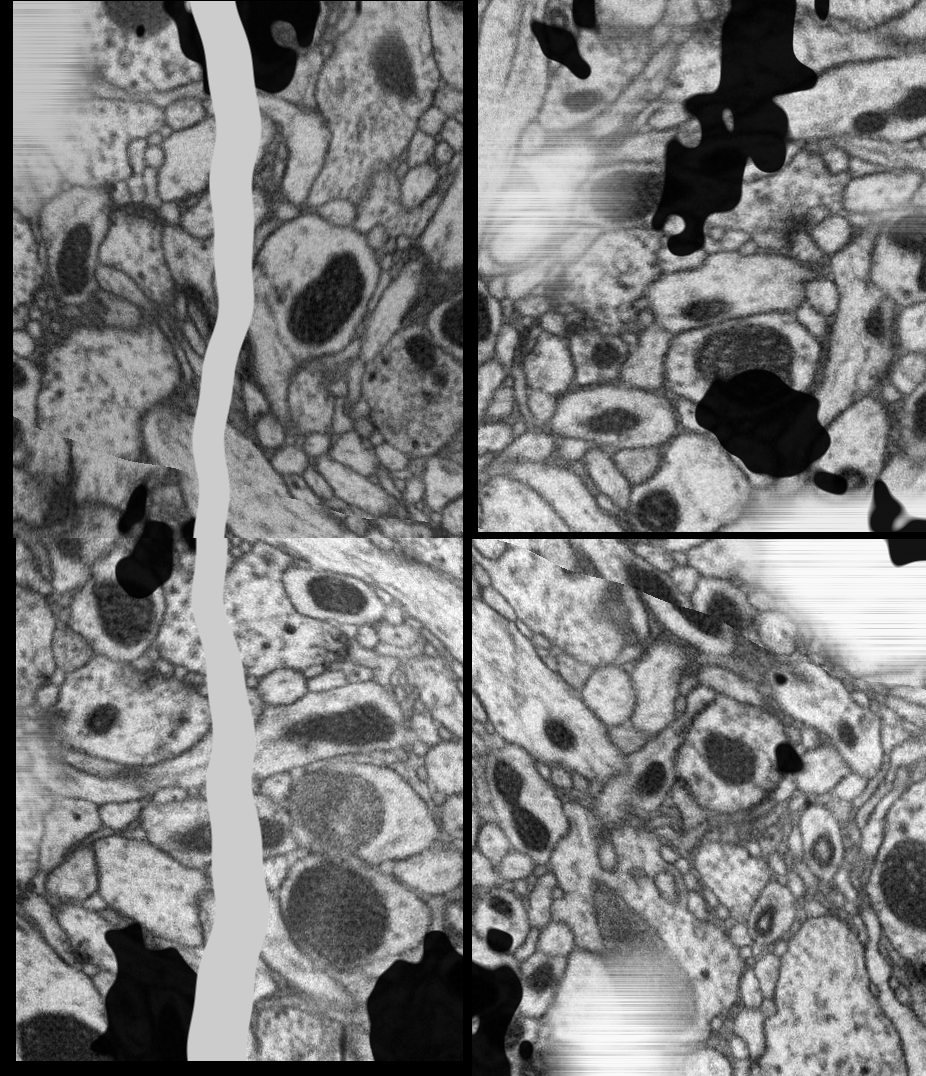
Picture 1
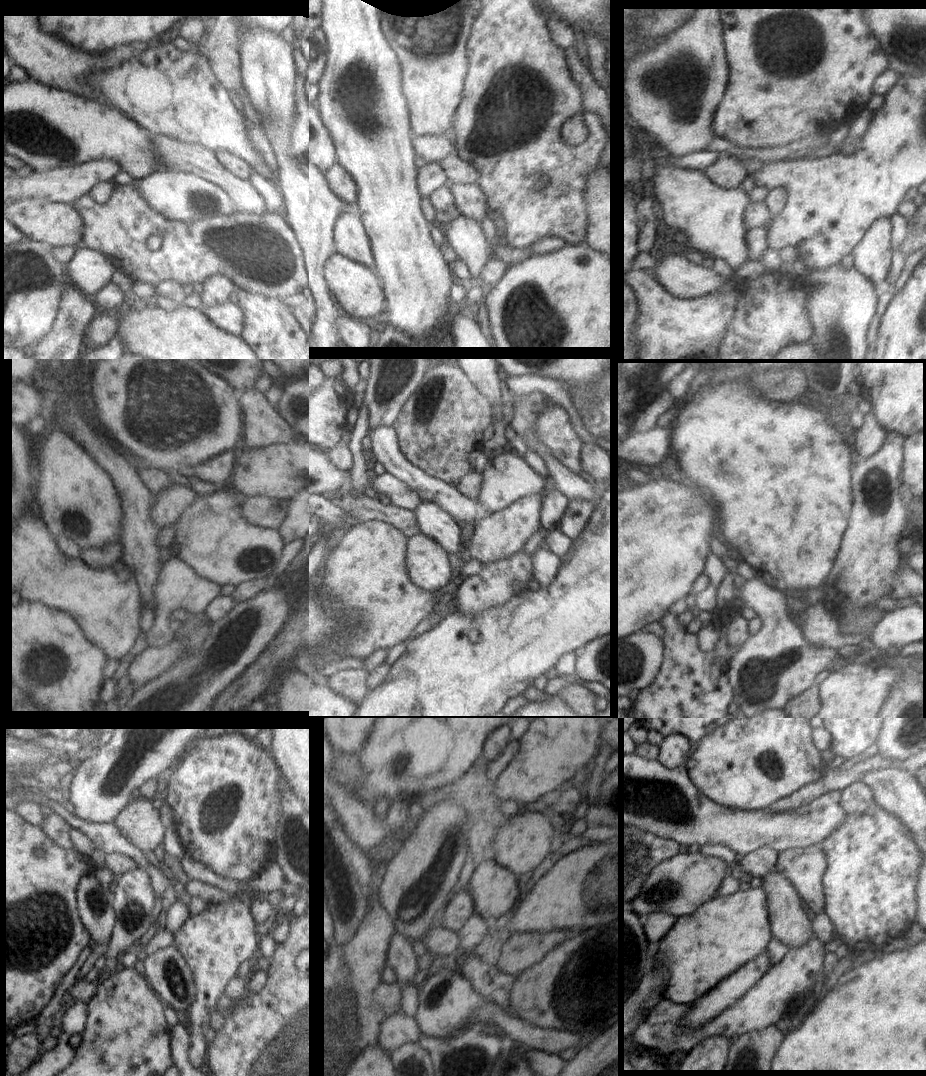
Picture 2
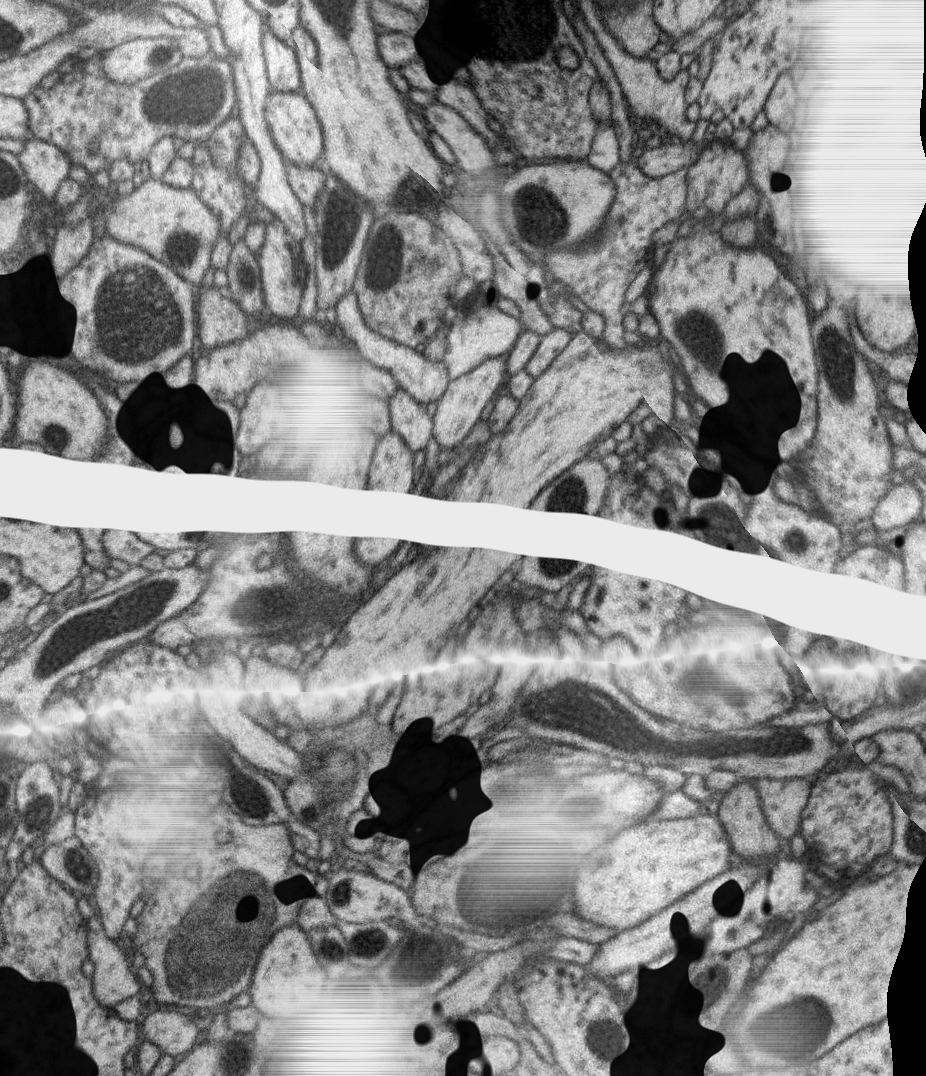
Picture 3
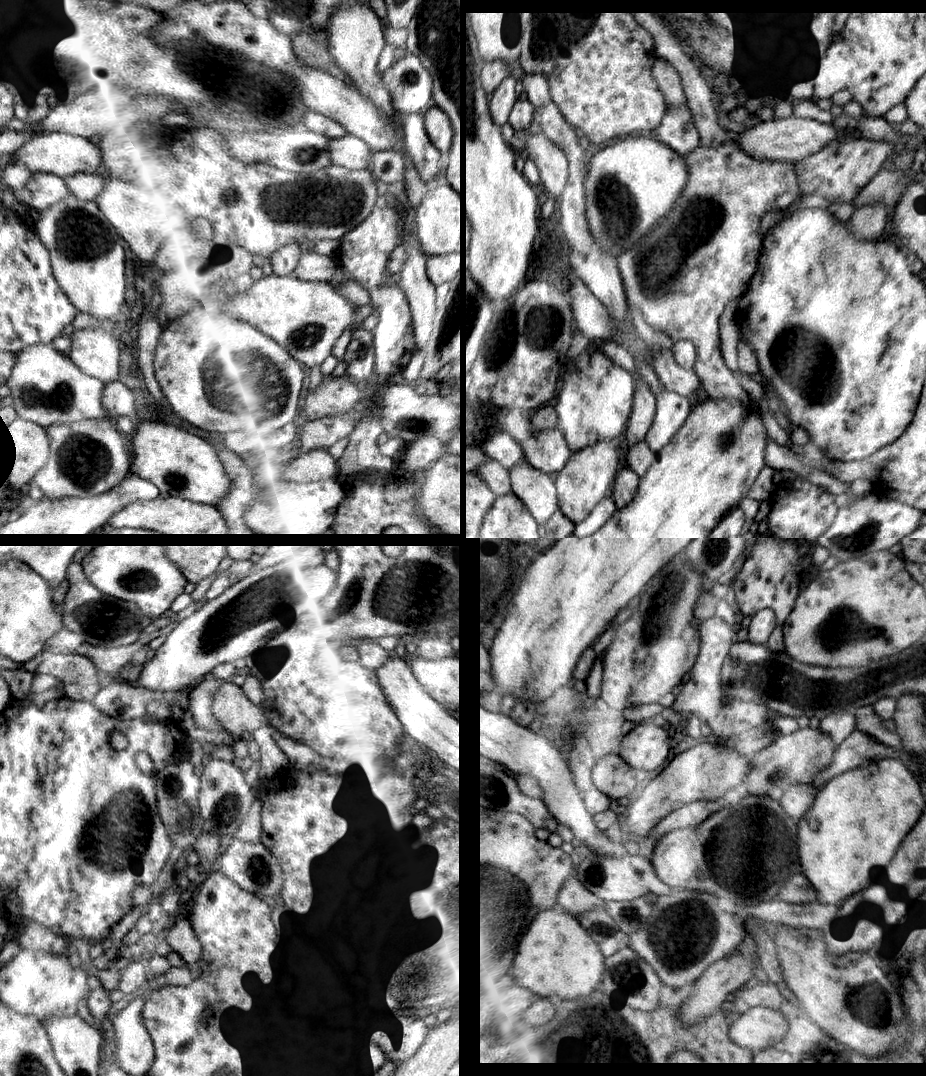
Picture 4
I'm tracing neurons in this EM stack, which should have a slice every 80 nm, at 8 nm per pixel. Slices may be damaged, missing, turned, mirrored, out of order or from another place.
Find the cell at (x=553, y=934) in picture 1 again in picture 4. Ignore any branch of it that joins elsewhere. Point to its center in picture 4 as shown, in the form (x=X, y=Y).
(x=574, y=899)

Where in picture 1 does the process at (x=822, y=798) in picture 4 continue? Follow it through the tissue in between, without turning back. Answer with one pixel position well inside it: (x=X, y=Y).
(x=138, y=882)

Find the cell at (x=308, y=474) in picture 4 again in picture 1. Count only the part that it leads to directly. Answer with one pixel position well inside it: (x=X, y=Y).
(x=639, y=465)

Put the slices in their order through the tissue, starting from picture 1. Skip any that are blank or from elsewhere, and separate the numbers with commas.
1, 2, 3, 4

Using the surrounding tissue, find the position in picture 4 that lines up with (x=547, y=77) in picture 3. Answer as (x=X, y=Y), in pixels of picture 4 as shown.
(x=600, y=46)

